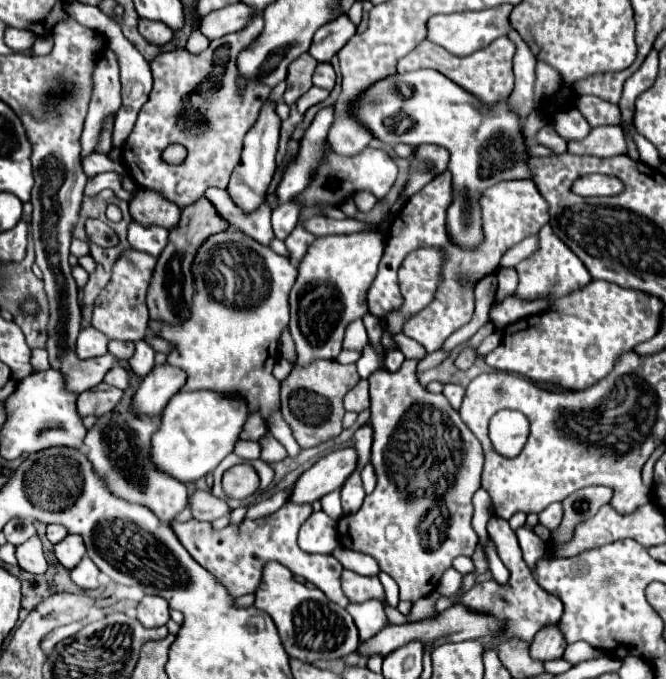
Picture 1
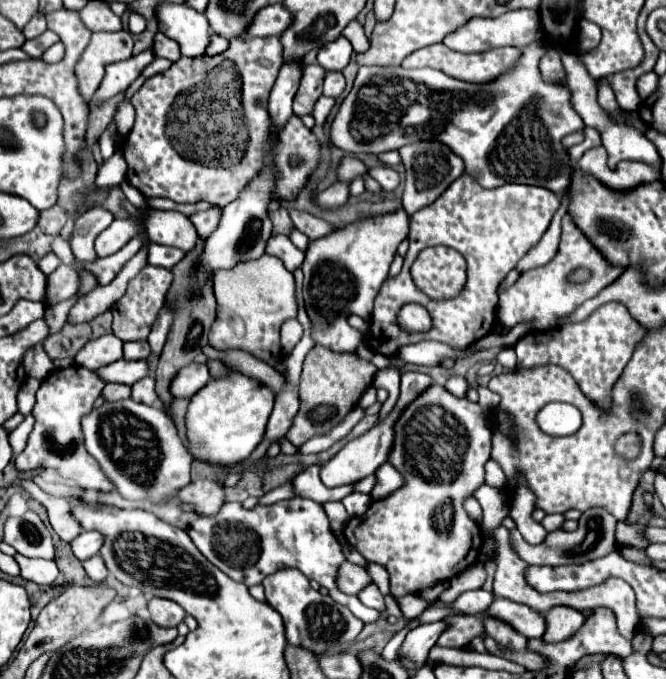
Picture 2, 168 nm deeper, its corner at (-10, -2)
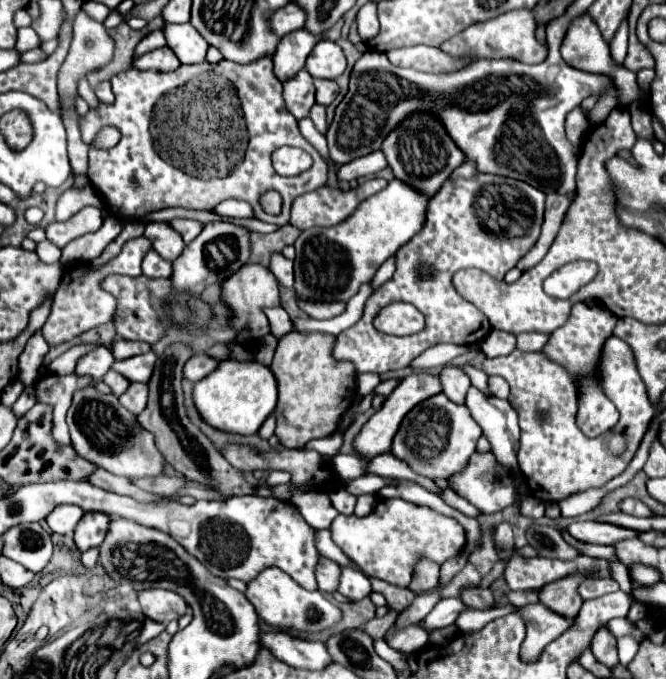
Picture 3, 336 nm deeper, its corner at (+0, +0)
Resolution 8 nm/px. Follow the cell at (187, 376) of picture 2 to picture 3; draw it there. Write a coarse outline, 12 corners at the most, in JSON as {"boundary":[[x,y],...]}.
{"boundary":[[193,355],[185,363],[185,379],[197,383],[217,369],[219,361]]}

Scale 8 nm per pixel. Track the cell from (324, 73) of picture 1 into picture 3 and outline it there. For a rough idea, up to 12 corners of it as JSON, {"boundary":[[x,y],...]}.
{"boundary":[[315,79],[317,103],[329,105],[339,93],[337,83]]}

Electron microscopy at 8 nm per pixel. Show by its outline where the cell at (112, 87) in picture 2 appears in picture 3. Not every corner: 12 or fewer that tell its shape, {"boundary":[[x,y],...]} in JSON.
{"boundary":[[153,31],[135,47],[133,57],[165,45],[163,31]]}

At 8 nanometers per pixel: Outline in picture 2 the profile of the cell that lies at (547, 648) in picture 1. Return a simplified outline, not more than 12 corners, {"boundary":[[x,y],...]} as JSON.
{"boundary":[[577,609],[545,613],[543,641],[565,641],[585,623]]}

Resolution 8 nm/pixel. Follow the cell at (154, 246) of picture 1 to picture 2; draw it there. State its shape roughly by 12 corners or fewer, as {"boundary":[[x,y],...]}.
{"boundary":[[149,243],[149,265],[173,269],[185,253]]}

